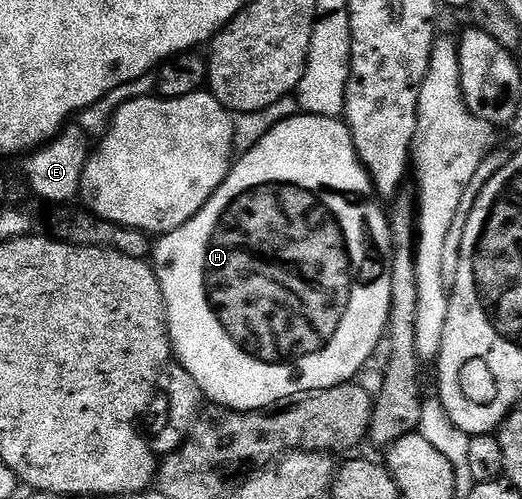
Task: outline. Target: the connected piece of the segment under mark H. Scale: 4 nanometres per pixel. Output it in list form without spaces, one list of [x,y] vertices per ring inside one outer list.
[[[297,113],[292,119],[287,119],[278,125],[274,125],[274,129],[270,129],[270,133],[266,133],[266,137],[262,137],[262,141],[258,141],[258,145],[254,145],[254,149],[243,152],[233,162],[232,170],[224,178],[220,188],[210,197],[210,201],[206,201],[206,205],[198,214],[190,217],[190,221],[186,221],[178,229],[167,232],[155,240],[150,256],[150,263],[155,270],[158,281],[160,282],[160,288],[164,294],[164,309],[168,316],[168,336],[172,339],[172,350],[175,358],[178,360],[179,366],[184,367],[190,373],[190,377],[194,377],[194,381],[198,381],[201,396],[205,400],[211,401],[218,407],[228,407],[232,411],[263,411],[265,409],[275,408],[285,401],[292,401],[297,397],[311,395],[313,391],[337,387],[340,383],[346,383],[357,378],[356,374],[367,365],[368,358],[376,351],[376,346],[379,343],[381,346],[388,329],[392,242],[390,241],[390,229],[388,228],[388,213],[385,204],[382,205],[379,202],[383,203],[376,194],[376,189],[372,185],[372,179],[368,176],[368,170],[361,165],[360,158],[356,155],[356,150],[352,144],[352,135],[348,131],[347,123],[340,119],[327,119],[321,115]]]

